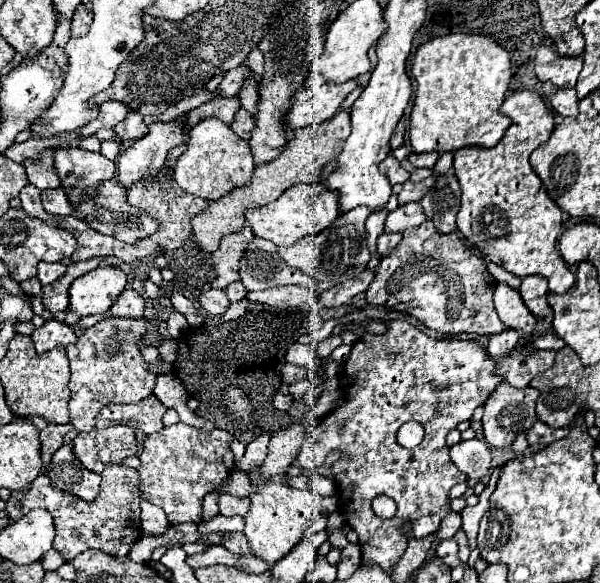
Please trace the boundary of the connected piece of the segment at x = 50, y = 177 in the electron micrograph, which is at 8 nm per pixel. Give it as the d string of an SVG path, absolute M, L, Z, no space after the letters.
M46 150L40 152L38 160L30 160L30 162L22 162L28 182L34 184L40 190L50 190L50 188L60 188L60 180L54 174L54 150Z

